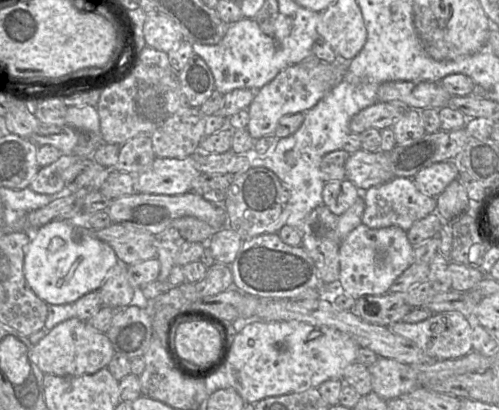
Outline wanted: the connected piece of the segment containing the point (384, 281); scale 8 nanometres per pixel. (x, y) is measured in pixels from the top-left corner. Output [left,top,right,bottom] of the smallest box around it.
[339,224,414,300]

